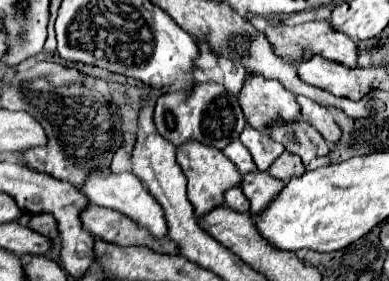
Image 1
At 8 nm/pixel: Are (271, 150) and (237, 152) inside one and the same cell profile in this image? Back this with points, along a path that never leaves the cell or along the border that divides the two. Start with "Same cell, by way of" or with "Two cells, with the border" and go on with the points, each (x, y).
Two cells, with the border (239, 139), (250, 151), (257, 171)

